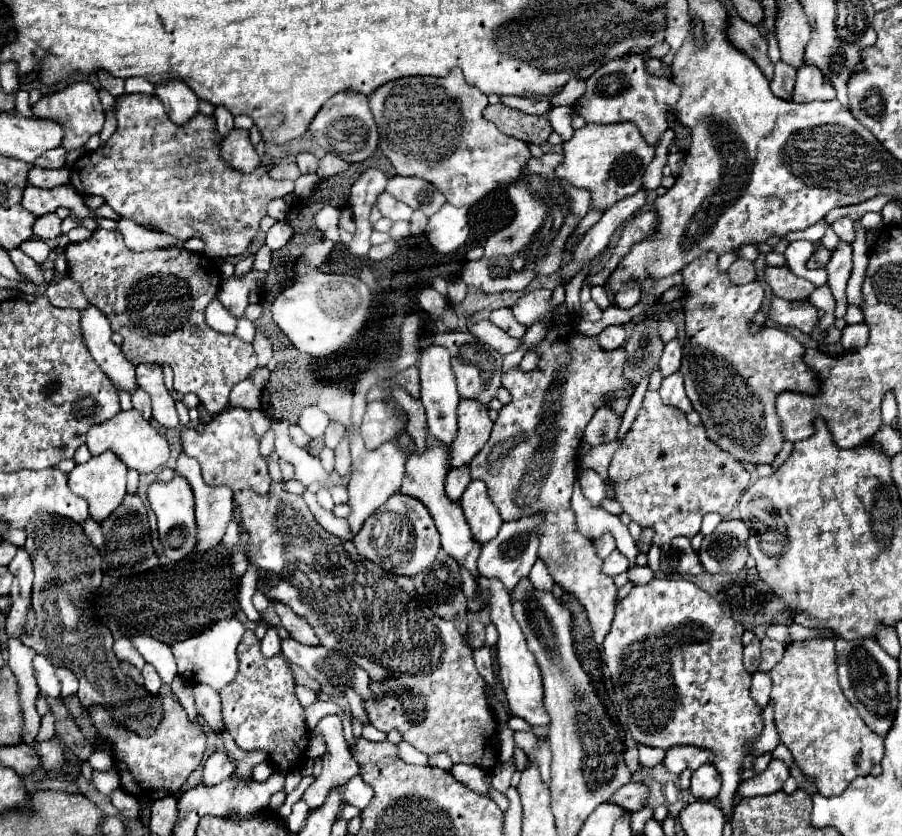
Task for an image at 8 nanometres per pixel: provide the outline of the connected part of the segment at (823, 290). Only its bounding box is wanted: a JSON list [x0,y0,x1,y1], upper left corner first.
[809,285,835,315]

